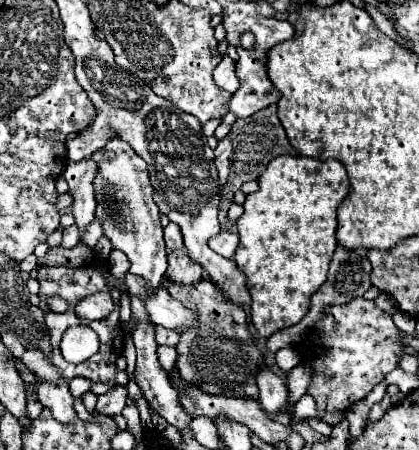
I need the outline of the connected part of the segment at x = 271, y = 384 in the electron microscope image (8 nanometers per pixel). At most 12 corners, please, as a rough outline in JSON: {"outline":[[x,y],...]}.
{"outline":[[269,367],[257,375],[259,403],[267,415],[287,411],[289,391]]}

